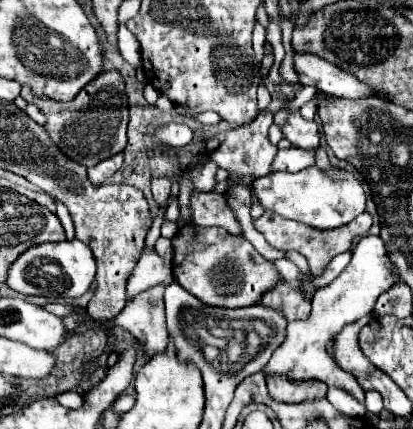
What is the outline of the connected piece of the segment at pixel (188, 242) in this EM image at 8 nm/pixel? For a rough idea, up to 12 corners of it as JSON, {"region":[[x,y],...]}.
{"region":[[188,223],[176,283],[210,307],[250,307],[282,281],[246,237]]}

